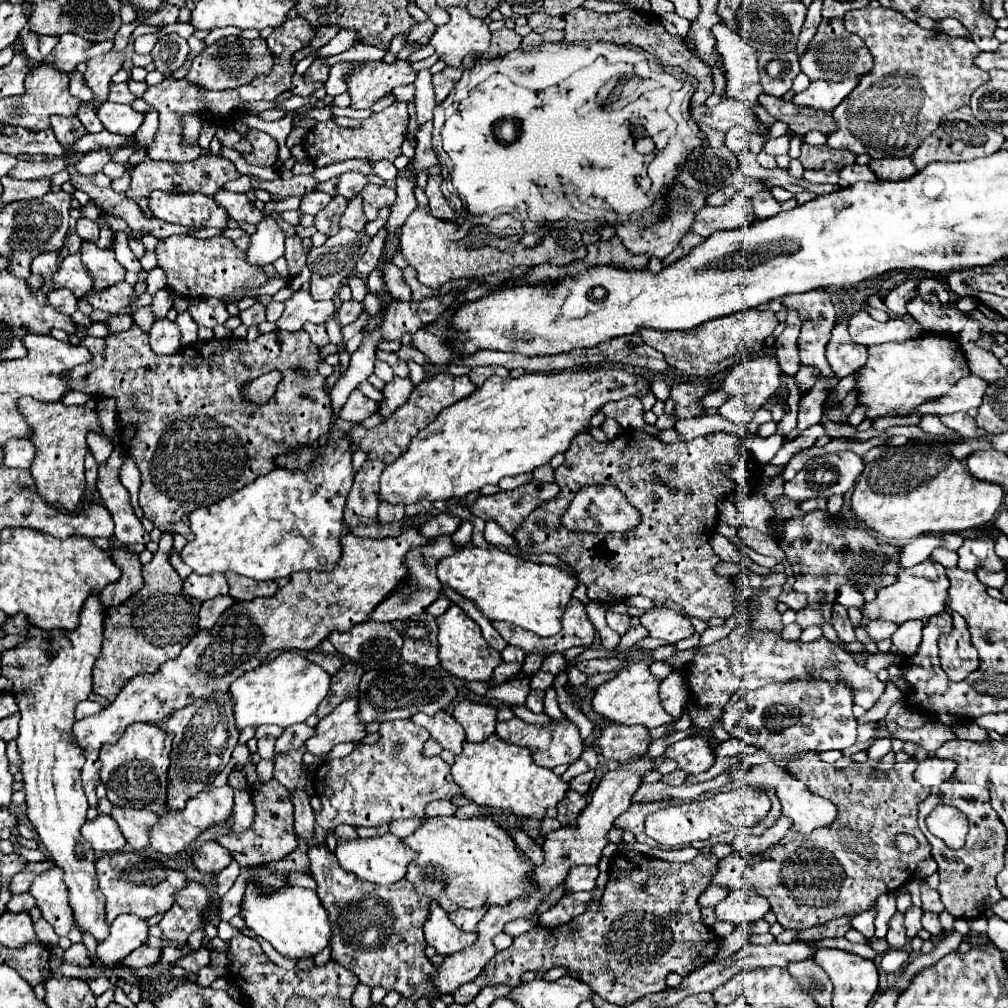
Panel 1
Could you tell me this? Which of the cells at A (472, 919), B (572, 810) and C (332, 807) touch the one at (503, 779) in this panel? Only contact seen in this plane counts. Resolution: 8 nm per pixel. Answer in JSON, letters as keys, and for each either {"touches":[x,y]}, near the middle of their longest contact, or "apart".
{"A":"apart","B":{"touches":[563,798]},"C":{"touches":[456,782]}}

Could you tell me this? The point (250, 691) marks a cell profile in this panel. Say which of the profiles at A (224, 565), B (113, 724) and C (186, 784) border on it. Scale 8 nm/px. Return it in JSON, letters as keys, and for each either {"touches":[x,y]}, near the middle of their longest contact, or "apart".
{"A":"apart","B":{"touches":[243,673]},"C":{"touches":[232,711]}}

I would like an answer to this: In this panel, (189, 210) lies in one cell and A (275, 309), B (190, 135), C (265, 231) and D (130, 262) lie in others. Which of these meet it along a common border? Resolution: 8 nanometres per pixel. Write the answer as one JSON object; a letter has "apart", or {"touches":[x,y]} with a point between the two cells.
{"A":"apart","B":"apart","C":"apart","D":"apart"}

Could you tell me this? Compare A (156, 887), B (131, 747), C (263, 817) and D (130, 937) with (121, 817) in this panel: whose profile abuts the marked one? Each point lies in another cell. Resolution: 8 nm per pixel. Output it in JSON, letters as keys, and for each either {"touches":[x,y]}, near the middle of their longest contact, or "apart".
{"A":{"touches":[136,851]},"B":{"touches":[137,808]},"C":"apart","D":"apart"}

